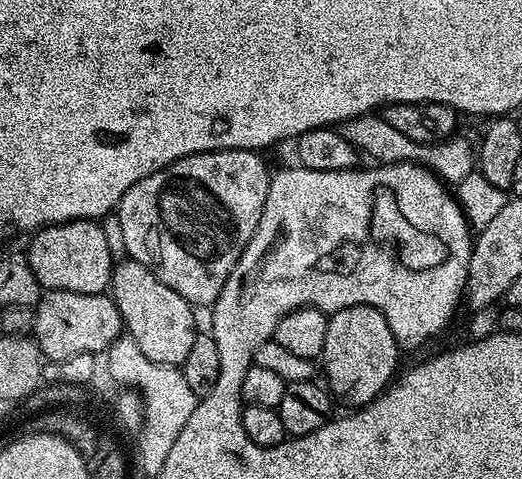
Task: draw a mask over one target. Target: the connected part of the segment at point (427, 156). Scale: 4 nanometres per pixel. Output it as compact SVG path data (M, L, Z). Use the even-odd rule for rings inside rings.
M378 112L361 114L341 123L340 131L349 144L365 157L367 154L375 163L391 166L397 162L414 162L417 166L427 166L447 184L457 184L464 180L464 176L475 173L476 170L475 147L469 146L461 136L447 138L444 142L434 142L431 146L420 144L416 140L408 140L408 136L404 136L397 128L391 128L388 120L384 120Z

